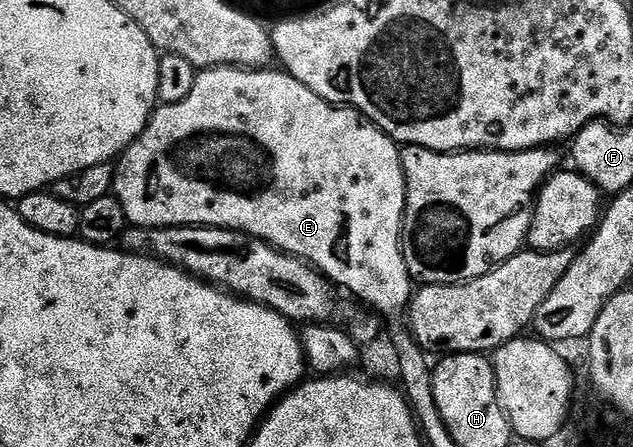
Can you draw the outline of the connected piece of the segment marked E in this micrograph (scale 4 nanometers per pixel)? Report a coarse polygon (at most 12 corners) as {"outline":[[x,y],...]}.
{"outline":[[202,69],[116,162],[130,226],[237,229],[406,316],[401,149]]}

